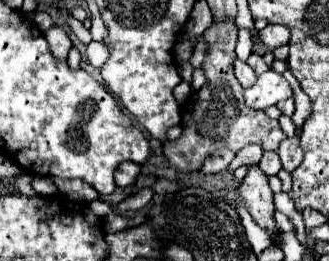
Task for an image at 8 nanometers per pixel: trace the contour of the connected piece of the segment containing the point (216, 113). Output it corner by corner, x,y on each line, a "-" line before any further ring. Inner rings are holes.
213,21
213,25
203,33
207,43
203,71
207,83
189,95
189,99
181,105
181,127
183,133
177,141
163,141
163,153
169,163
183,171
199,171
203,161
221,147
229,147
231,151
241,151
245,145
258,144
266,151
278,150
279,144
287,137
277,119
265,115
265,111
257,111
245,105
244,88
237,83
233,75
235,61
235,45
237,45
237,25
231,21

